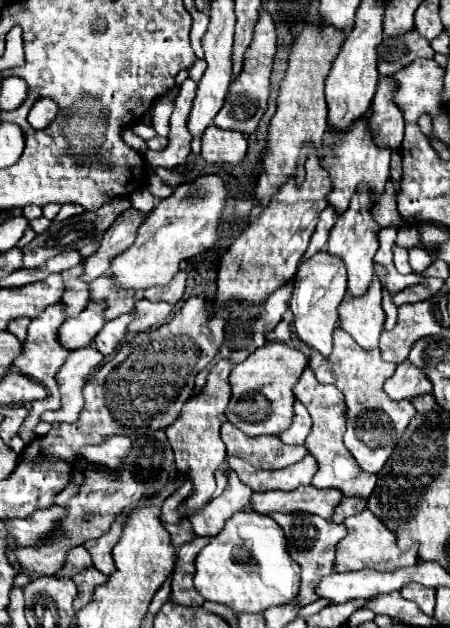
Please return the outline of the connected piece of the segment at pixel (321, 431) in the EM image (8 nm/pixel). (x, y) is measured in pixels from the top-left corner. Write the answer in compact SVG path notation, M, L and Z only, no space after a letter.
M306 368L304 374L300 376L298 384L294 386L294 394L296 400L300 400L310 416L312 416L312 432L306 440L306 448L308 452L318 460L318 472L312 478L312 486L316 488L336 488L340 490L344 496L360 496L364 500L370 498L374 486L376 486L376 476L364 472L354 456L350 454L350 450L344 446L344 432L346 432L346 404L344 404L344 396L336 386L324 386L320 384L314 376L312 370Z

